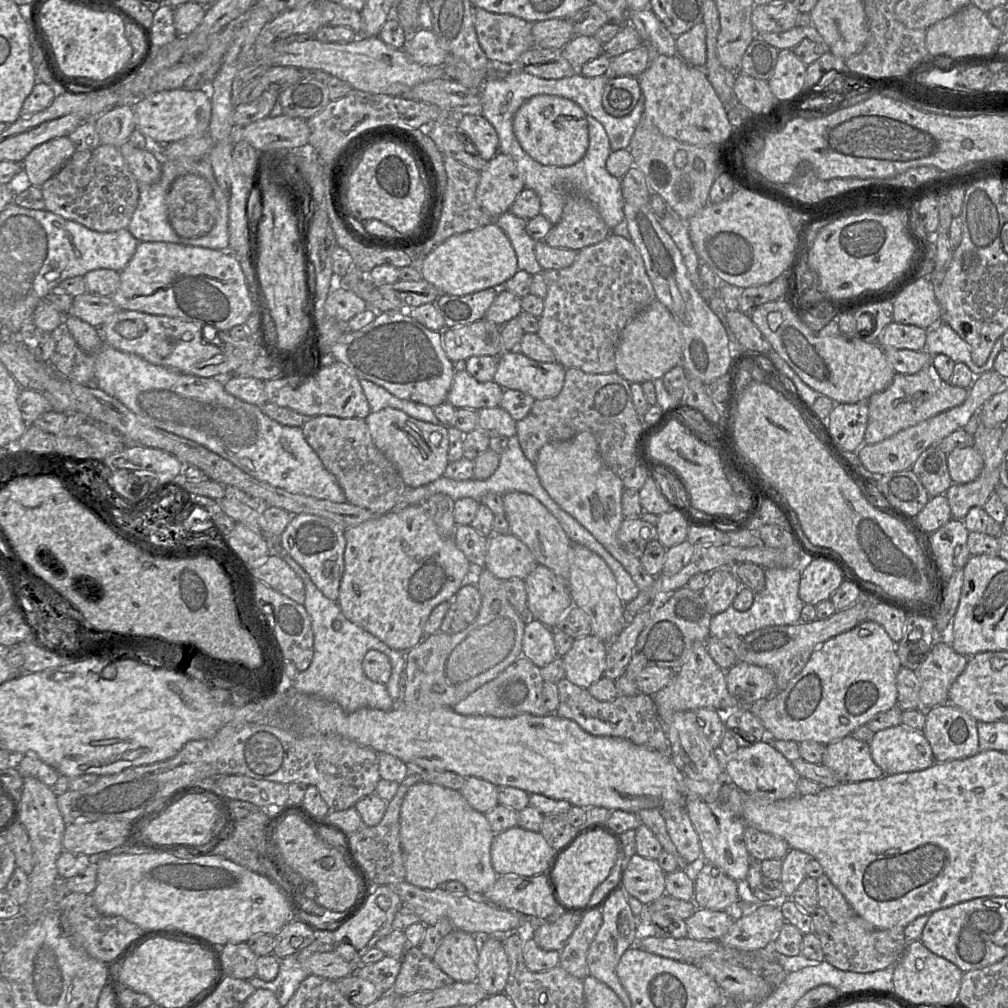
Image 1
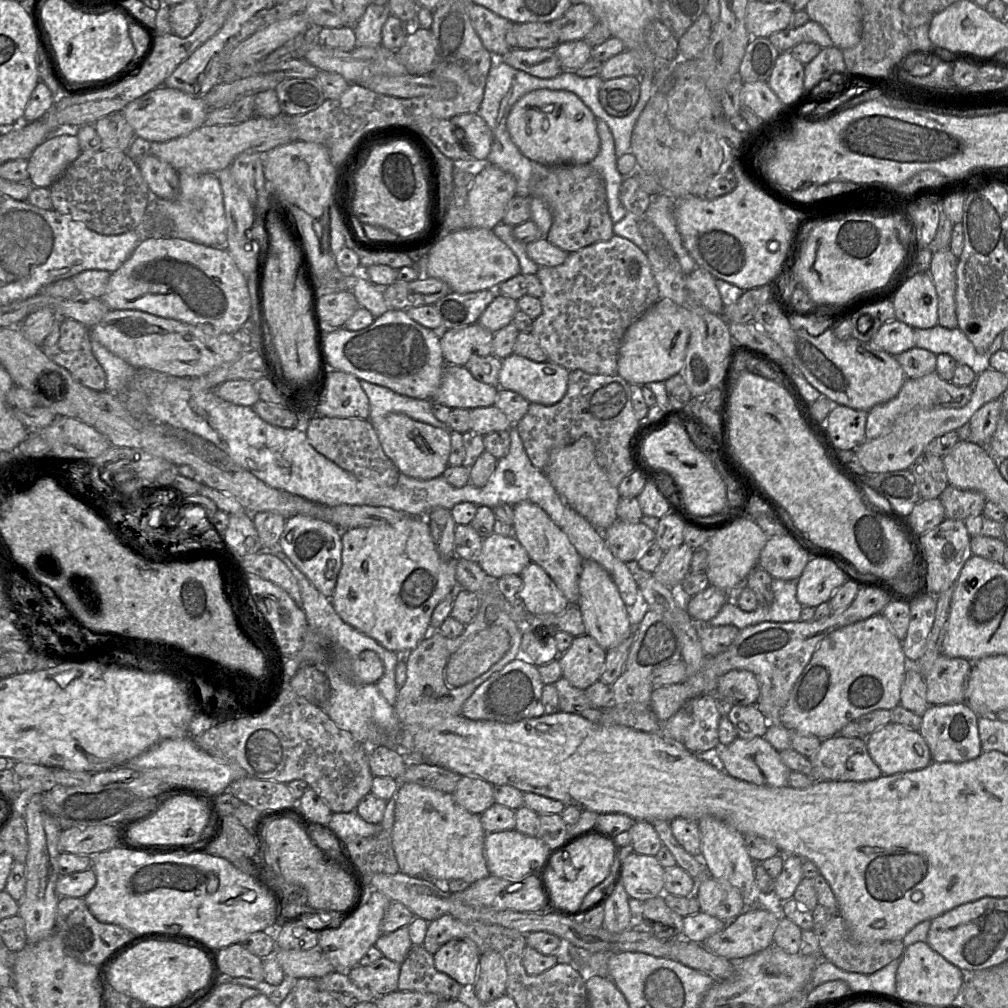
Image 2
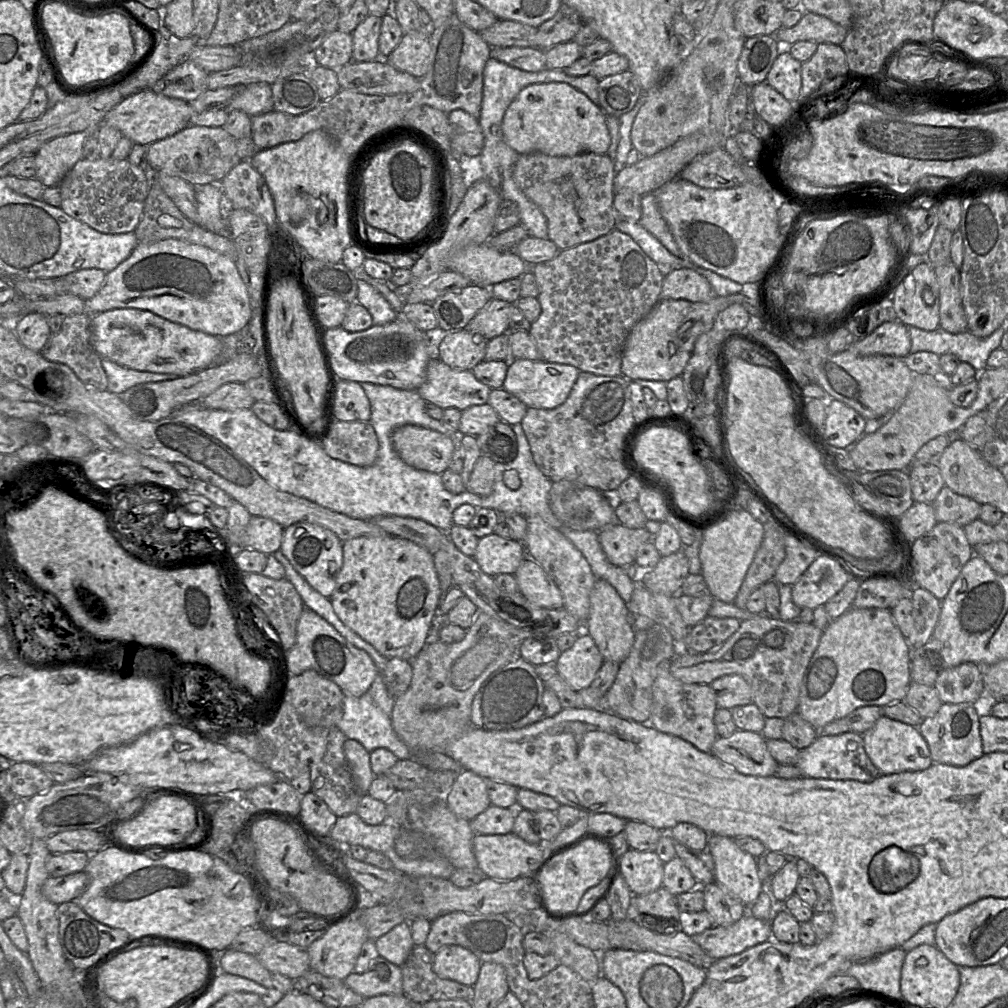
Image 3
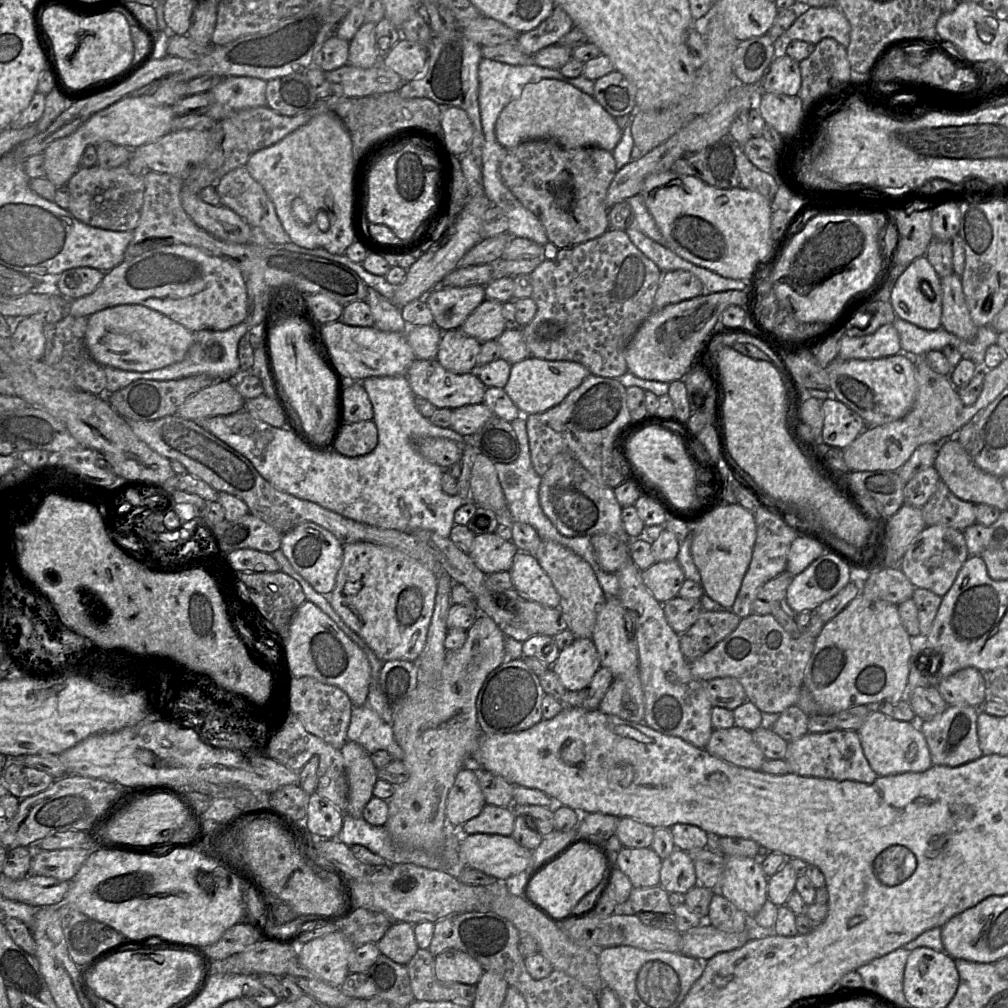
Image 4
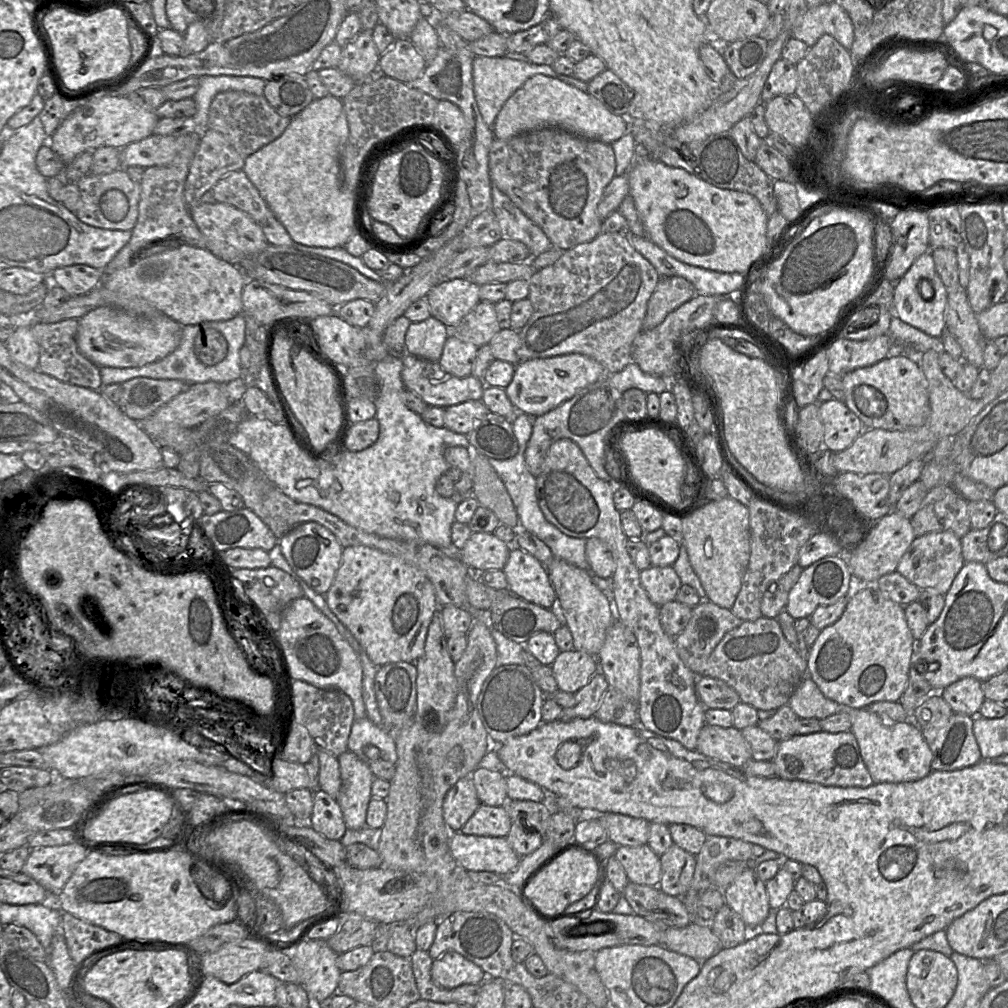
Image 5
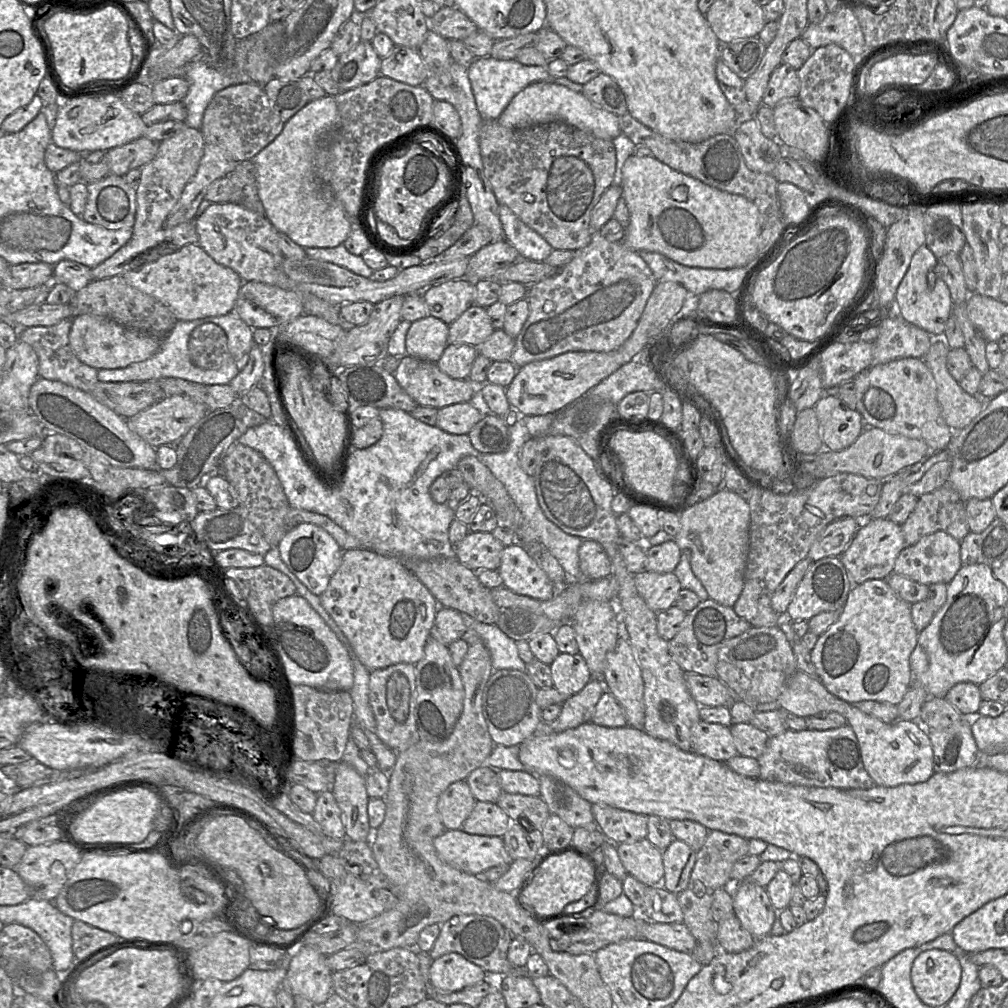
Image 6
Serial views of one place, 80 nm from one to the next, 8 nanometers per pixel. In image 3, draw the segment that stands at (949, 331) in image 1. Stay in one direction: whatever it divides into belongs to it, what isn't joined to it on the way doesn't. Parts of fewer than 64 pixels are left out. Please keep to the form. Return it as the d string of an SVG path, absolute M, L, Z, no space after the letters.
M907 326L911 338L911 353L928 351L939 356L951 353L961 362L967 362L978 372L985 370L990 353L1001 348L1000 343L1006 326L995 330L988 337L980 338L969 331L949 333L938 327L927 331L915 326Z

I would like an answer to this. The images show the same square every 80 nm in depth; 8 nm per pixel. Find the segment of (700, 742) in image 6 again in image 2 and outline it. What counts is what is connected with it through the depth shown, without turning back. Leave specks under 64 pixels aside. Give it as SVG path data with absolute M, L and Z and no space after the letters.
M737 737L728 745L718 746L723 770L730 776L760 786L788 786L790 769L782 762L780 753L764 737L742 739Z

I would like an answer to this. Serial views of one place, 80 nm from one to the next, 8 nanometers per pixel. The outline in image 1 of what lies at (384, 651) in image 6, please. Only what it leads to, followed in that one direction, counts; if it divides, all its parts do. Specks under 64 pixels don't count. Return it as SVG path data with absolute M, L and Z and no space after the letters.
M425 504L400 506L381 516L344 529L346 546L344 550L344 571L339 586L337 604L343 615L354 624L373 634L392 649L406 652L415 647L424 638L424 626L432 610L442 602L452 601L460 587L472 579L474 569L465 555L457 547L453 536L443 535L426 510Z

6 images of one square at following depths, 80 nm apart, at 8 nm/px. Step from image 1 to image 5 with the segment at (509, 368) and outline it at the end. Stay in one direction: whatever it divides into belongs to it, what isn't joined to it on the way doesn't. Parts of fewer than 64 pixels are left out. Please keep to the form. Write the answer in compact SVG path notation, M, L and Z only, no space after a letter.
M572 353L529 359L516 364L513 379L505 392L516 412L529 416L541 416L569 400L583 388L605 377L604 366L597 360L582 354Z

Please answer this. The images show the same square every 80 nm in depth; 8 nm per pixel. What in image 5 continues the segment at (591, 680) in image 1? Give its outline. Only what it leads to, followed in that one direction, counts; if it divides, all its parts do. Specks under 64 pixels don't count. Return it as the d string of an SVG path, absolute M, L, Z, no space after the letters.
M573 649L560 651L551 668L559 690L576 693L599 671L599 663L595 656Z

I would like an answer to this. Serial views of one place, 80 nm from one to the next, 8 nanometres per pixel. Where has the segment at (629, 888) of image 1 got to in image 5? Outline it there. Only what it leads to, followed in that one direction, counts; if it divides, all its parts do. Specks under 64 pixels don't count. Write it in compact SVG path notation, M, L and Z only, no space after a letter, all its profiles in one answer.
M648 844L618 846L616 859L623 866L629 881L658 887L661 880L661 860Z

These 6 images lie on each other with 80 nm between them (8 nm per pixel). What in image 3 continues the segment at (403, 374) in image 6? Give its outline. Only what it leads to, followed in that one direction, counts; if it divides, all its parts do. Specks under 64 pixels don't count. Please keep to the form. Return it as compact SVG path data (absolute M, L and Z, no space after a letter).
M434 355L428 362L425 381L417 389L425 402L460 411L487 404L490 392L491 388L478 381L471 370L453 369Z

